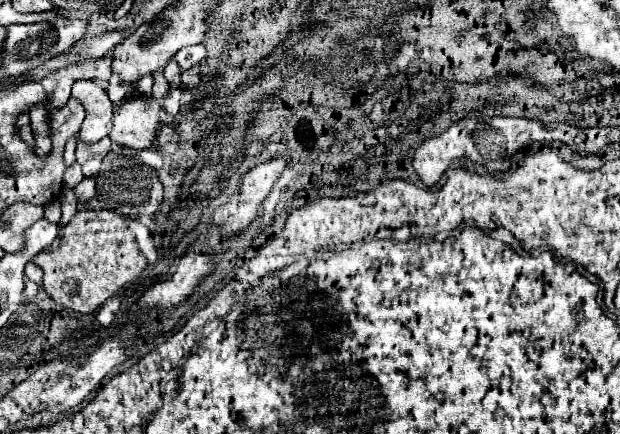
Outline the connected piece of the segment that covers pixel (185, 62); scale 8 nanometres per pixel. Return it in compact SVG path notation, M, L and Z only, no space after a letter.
M204 44L186 46L186 48L182 48L182 50L174 56L174 60L180 64L180 68L182 68L182 70L192 68L194 64L198 64L198 62L200 62L200 60L204 60L204 58L206 58L206 48L204 48Z

